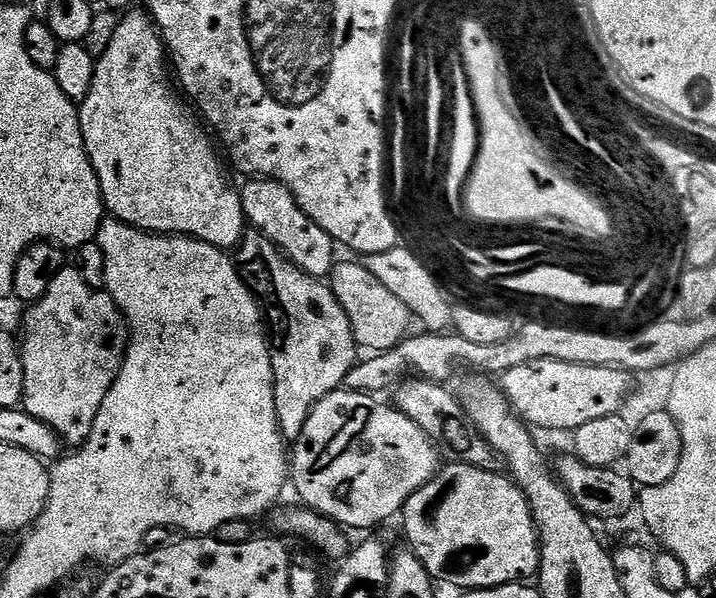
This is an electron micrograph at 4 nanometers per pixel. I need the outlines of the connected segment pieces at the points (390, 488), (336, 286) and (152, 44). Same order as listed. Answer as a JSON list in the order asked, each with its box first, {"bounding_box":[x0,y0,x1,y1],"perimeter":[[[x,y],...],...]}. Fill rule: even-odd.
[{"bounding_box":[290,390,442,529],"perimeter":[[[351,390],[326,394],[313,406],[302,434],[294,441],[296,449],[290,452],[290,484],[304,499],[301,501],[345,529],[372,528],[375,524],[386,523],[395,512],[397,515],[403,509],[408,495],[435,476],[442,464],[441,453],[419,426],[399,408],[380,400],[383,399],[367,392]]]},{"bounding_box":[330,260,409,353],"perimeter":[[[348,260],[337,263],[330,273],[330,287],[332,293],[338,298],[342,310],[352,323],[352,331],[356,333],[356,342],[361,349],[369,348],[369,353],[389,352],[397,348],[399,344],[409,335],[408,312],[409,305],[402,302],[402,298],[394,298],[374,274],[365,268],[363,263]]]},{"bounding_box":[79,11,246,250],"perimeter":[[[129,11],[127,13],[129,16],[116,29],[111,29],[109,46],[106,47],[105,52],[96,61],[96,73],[94,74],[94,82],[92,83],[90,94],[79,105],[82,138],[84,139],[84,145],[88,151],[90,162],[98,174],[100,193],[104,199],[105,209],[120,223],[128,224],[131,228],[139,228],[141,232],[191,236],[193,240],[201,240],[221,250],[235,249],[240,241],[244,239],[246,231],[246,221],[244,219],[244,211],[242,210],[242,202],[240,201],[240,193],[235,187],[233,189],[228,188],[227,182],[224,181],[224,172],[220,169],[220,160],[216,157],[215,150],[208,145],[206,137],[200,136],[200,128],[196,125],[197,117],[195,115],[193,115],[194,117],[184,116],[183,106],[174,97],[168,96],[168,88],[164,85],[164,64],[166,68],[164,42],[160,39],[159,31],[156,25],[153,24],[152,17],[148,15],[147,11],[139,11]]]}]

